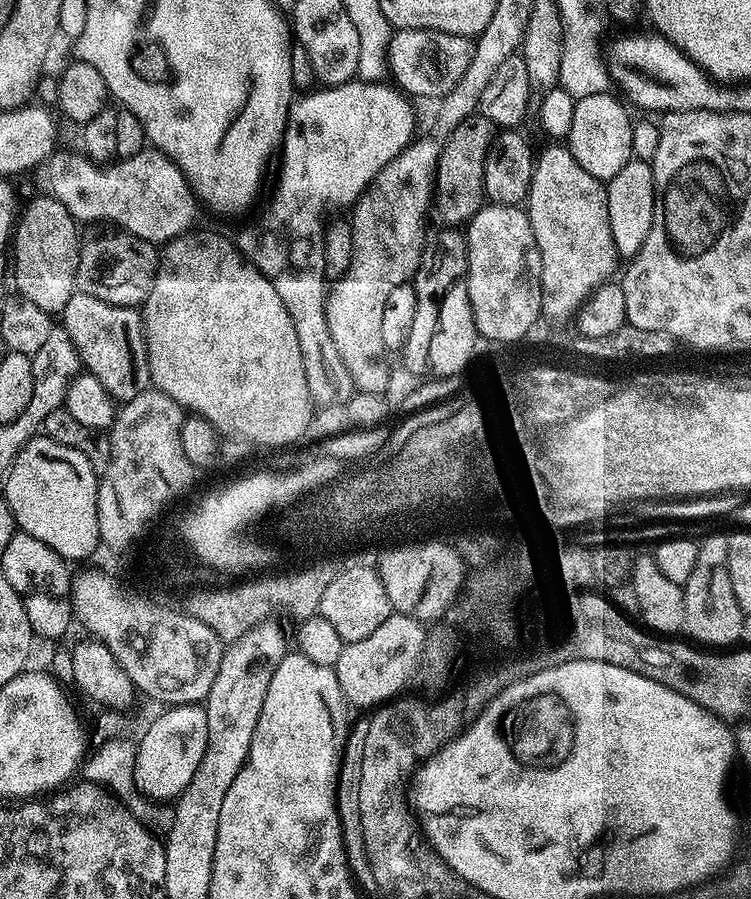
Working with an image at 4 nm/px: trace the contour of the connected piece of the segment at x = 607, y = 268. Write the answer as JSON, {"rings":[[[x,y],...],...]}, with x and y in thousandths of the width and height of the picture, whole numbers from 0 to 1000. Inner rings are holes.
{"rings":[[[731,159],[731,165],[724,165],[712,170],[711,177],[714,184],[708,190],[708,201],[706,202],[706,211],[703,212],[703,221],[700,224],[700,235],[703,246],[711,256],[711,265],[716,269],[716,278],[722,287],[722,305],[719,306],[719,317],[722,318],[722,347],[726,353],[747,354],[746,352],[760,353],[767,344],[782,334],[783,328],[790,321],[798,319],[811,310],[810,307],[820,298],[823,286],[820,284],[820,275],[818,267],[812,260],[812,234],[810,232],[810,210],[796,198],[791,198],[791,194],[780,194],[780,189],[775,189],[775,185],[770,185],[770,179],[766,178],[764,171],[759,171],[759,167],[750,159]]]}

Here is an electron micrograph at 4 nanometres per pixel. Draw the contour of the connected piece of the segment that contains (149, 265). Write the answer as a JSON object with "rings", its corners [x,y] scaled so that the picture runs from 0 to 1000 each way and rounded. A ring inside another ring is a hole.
{"rings":[[[149,256],[145,263],[111,268],[101,301],[101,319],[125,331],[136,331],[136,336],[181,343],[197,333],[212,295],[213,280],[209,273],[174,263],[170,258]]]}

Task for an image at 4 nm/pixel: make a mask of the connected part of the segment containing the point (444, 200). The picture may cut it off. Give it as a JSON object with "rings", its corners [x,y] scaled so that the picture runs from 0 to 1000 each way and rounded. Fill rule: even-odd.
{"rings":[[[630,127],[622,133],[617,133],[614,138],[605,145],[605,149],[599,149],[599,154],[591,157],[586,175],[581,181],[581,194],[578,197],[578,217],[573,228],[573,240],[578,246],[591,249],[593,255],[602,256],[609,251],[622,250],[630,238],[647,226],[644,216],[644,181],[647,180],[647,171],[650,165],[655,161],[655,152],[658,150],[658,139],[655,139],[646,129]]]}

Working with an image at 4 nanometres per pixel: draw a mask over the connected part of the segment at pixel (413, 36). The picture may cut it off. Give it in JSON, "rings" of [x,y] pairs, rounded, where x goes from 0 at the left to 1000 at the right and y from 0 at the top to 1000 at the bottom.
{"rings":[[[534,31],[523,34],[517,47],[517,78],[526,97],[545,108],[589,109],[599,105],[599,100],[610,96],[615,82],[621,82],[630,52],[630,46],[622,40],[589,38],[566,31]]]}

